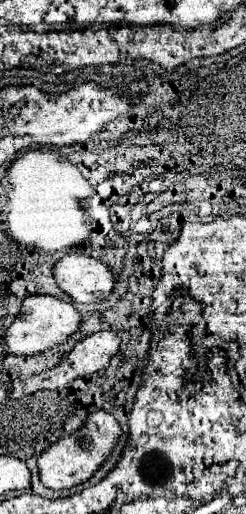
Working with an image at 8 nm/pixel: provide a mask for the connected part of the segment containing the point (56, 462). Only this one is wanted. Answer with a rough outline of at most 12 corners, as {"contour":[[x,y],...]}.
{"contour":[[105,410],[39,454],[51,490],[79,486],[105,462],[121,428]]}

